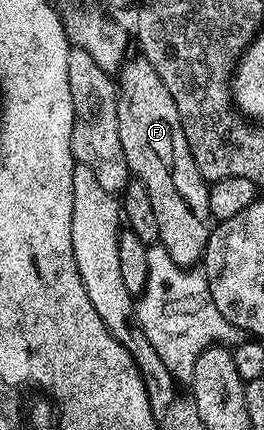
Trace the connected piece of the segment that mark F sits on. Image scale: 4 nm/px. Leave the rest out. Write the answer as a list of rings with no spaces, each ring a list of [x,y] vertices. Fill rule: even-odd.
[[[142,60],[136,62],[129,70],[122,71],[123,80],[119,85],[117,128],[121,132],[121,148],[125,148],[125,160],[132,175],[144,185],[148,194],[157,222],[158,245],[164,246],[175,267],[191,266],[194,262],[196,265],[207,252],[207,241],[213,229],[207,212],[209,186],[203,181],[201,172],[197,172],[197,164],[189,152],[189,144],[181,128],[181,116],[177,116],[177,104],[173,104],[169,88],[165,88],[165,84],[161,84],[161,76],[153,72],[153,64]]]

